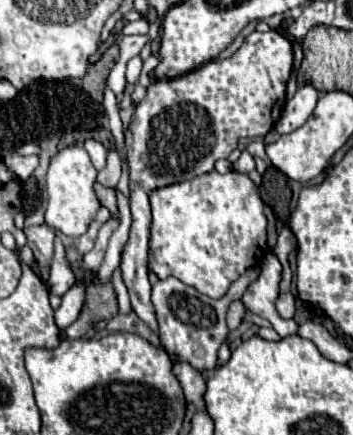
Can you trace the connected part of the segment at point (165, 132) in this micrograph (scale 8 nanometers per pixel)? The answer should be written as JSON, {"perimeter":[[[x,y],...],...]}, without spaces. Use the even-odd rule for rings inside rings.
{"perimeter":[[[276,31],[268,33],[252,33],[246,37],[244,45],[224,61],[210,61],[196,71],[190,71],[182,77],[152,81],[144,101],[134,109],[130,127],[126,129],[126,149],[128,149],[128,175],[130,175],[130,211],[132,211],[132,227],[130,237],[122,251],[120,273],[122,281],[128,287],[134,313],[154,331],[158,333],[158,321],[154,313],[154,305],[150,303],[150,281],[148,281],[148,243],[150,243],[150,201],[148,195],[154,189],[188,181],[200,177],[204,173],[214,171],[214,163],[218,159],[226,159],[238,145],[240,135],[248,137],[264,137],[278,121],[284,103],[286,103],[286,81],[292,71],[292,45],[286,37],[276,35]]]}

